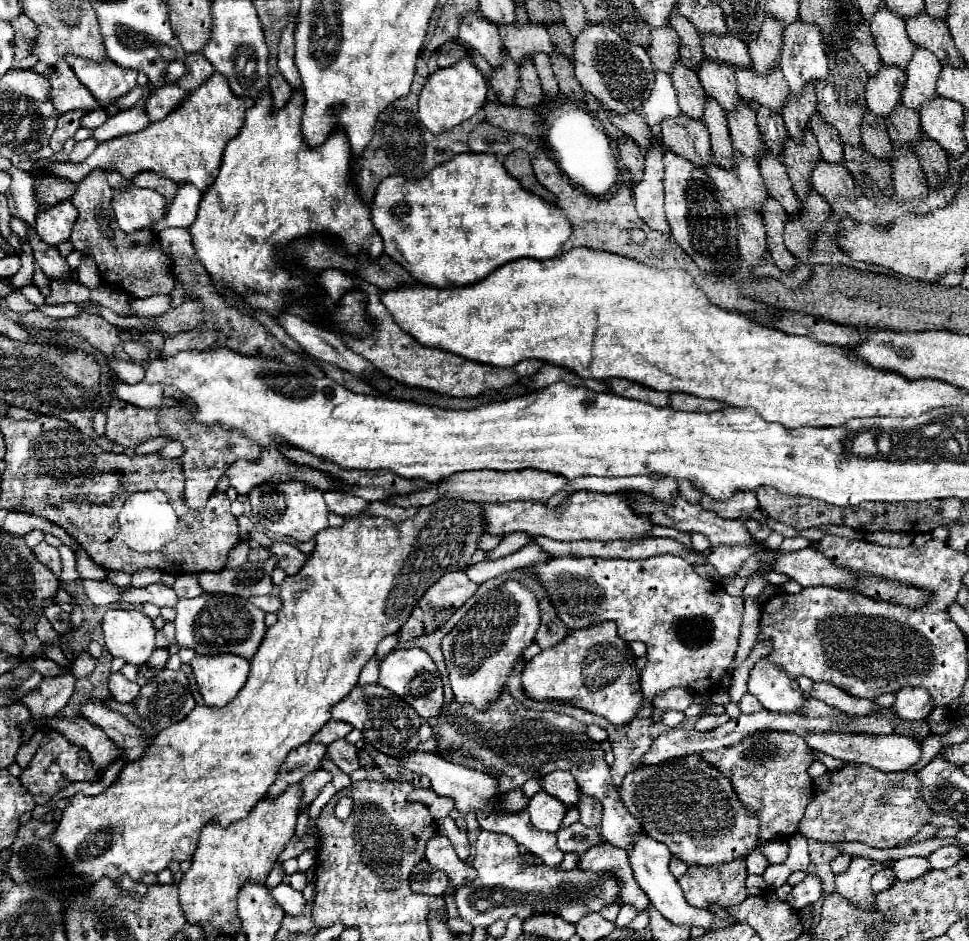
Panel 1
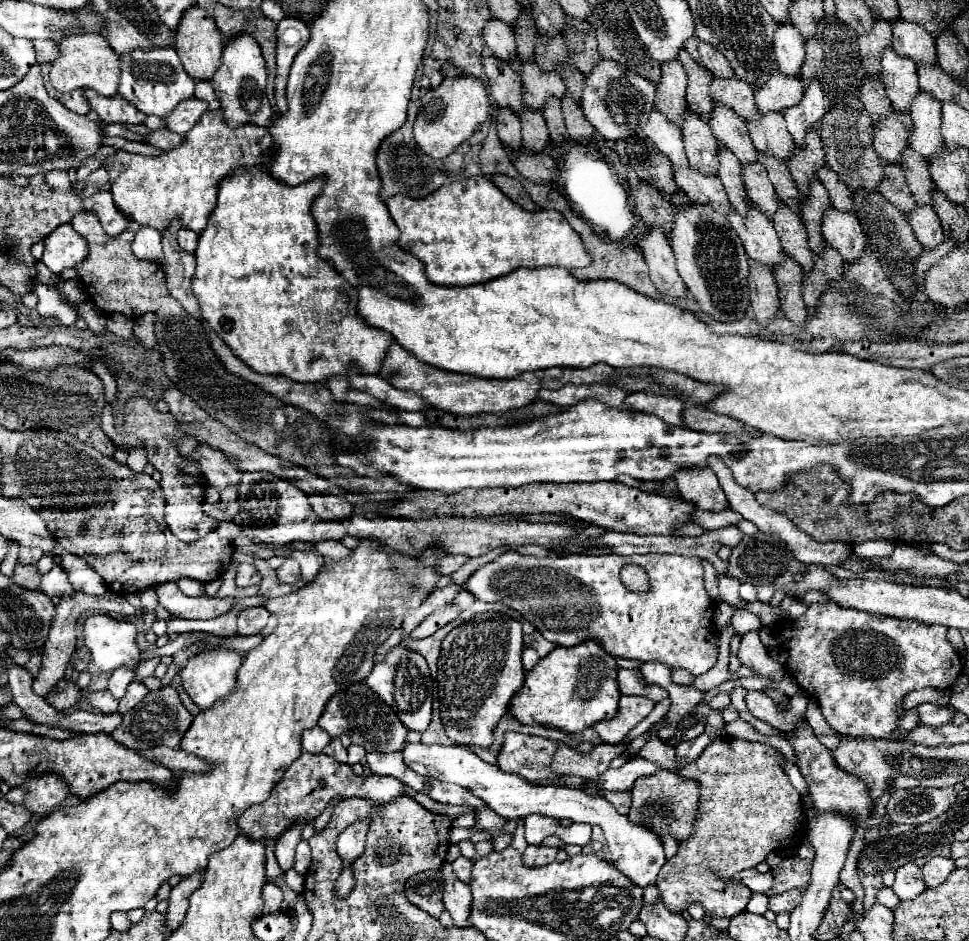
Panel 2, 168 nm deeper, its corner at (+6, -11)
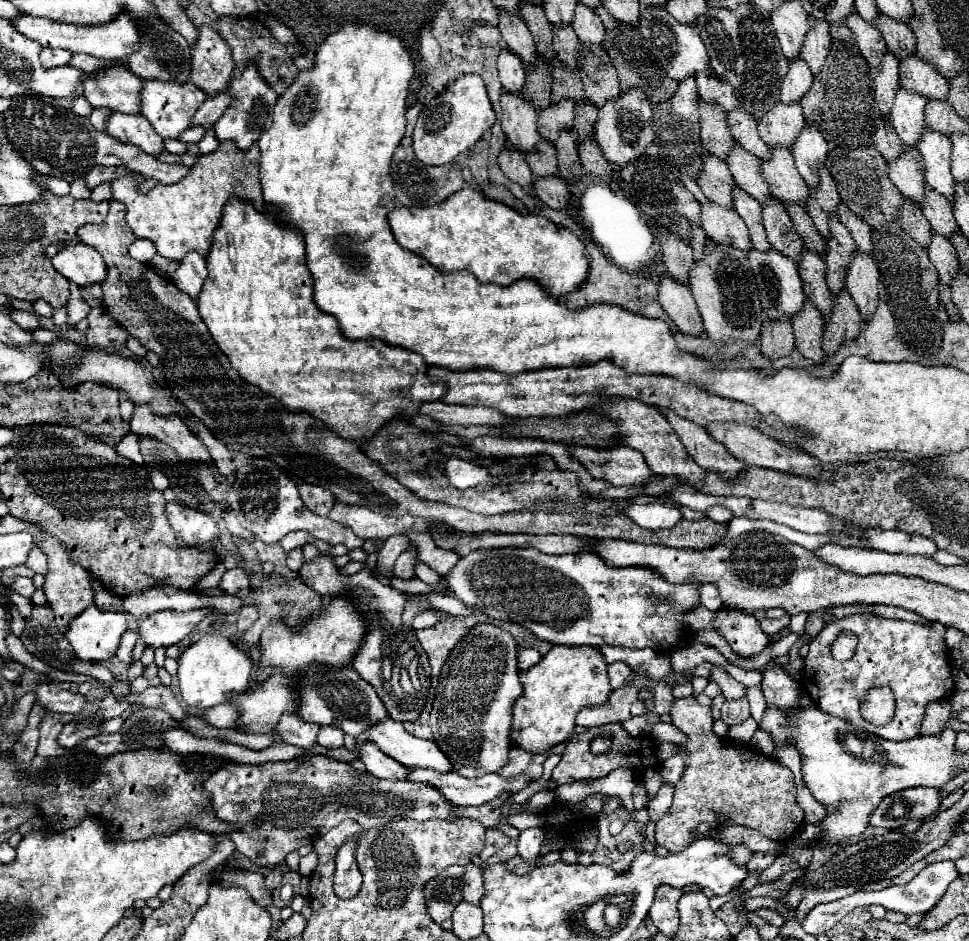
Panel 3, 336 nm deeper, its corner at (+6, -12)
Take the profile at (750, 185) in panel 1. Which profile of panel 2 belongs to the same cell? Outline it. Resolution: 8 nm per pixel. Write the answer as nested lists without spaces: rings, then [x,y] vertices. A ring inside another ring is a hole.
[[[752,208],[748,218],[742,218],[736,210],[732,210],[726,218],[730,220],[732,228],[740,236],[746,254],[754,262],[768,266],[770,270],[780,266],[780,262],[784,260],[784,252],[778,234],[774,230],[774,224],[758,208]]]

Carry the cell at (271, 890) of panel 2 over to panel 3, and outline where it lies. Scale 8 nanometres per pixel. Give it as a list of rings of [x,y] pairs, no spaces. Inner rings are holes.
[[[220,865],[216,869],[216,879],[218,877],[222,879],[222,885],[244,887],[260,907],[268,909],[272,905],[272,891],[266,889],[264,875],[252,873],[252,871],[224,871],[224,867]]]

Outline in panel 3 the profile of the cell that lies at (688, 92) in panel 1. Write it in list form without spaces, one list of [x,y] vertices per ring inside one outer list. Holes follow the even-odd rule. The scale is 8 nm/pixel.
[[[708,153],[704,155],[702,159],[702,171],[698,175],[698,185],[702,189],[702,193],[710,199],[710,201],[716,201],[718,205],[724,205],[724,207],[732,207],[732,187],[734,187],[734,179],[730,175],[730,169],[726,167],[726,163]]]

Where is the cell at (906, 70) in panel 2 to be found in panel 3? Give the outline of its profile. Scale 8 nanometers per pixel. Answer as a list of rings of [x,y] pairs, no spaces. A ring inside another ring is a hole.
[[[898,87],[894,105],[890,109],[890,121],[902,139],[902,143],[918,143],[926,123],[924,123],[926,97],[904,87]]]

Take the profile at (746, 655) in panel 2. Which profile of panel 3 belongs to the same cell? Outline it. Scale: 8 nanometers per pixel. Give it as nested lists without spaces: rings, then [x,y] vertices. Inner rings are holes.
[[[720,609],[714,619],[714,627],[720,629],[724,639],[730,643],[732,651],[742,657],[756,657],[762,649],[770,645],[770,637],[762,633],[754,615],[734,613]]]

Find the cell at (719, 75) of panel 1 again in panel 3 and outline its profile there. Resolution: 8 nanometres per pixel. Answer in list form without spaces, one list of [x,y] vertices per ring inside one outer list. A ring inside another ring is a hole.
[[[734,143],[734,147],[730,149],[726,163],[732,171],[734,181],[748,193],[754,195],[754,199],[758,199],[762,203],[762,199],[766,199],[768,191],[768,183],[762,177],[760,171],[760,159],[754,157],[754,153],[746,151],[740,143]]]

